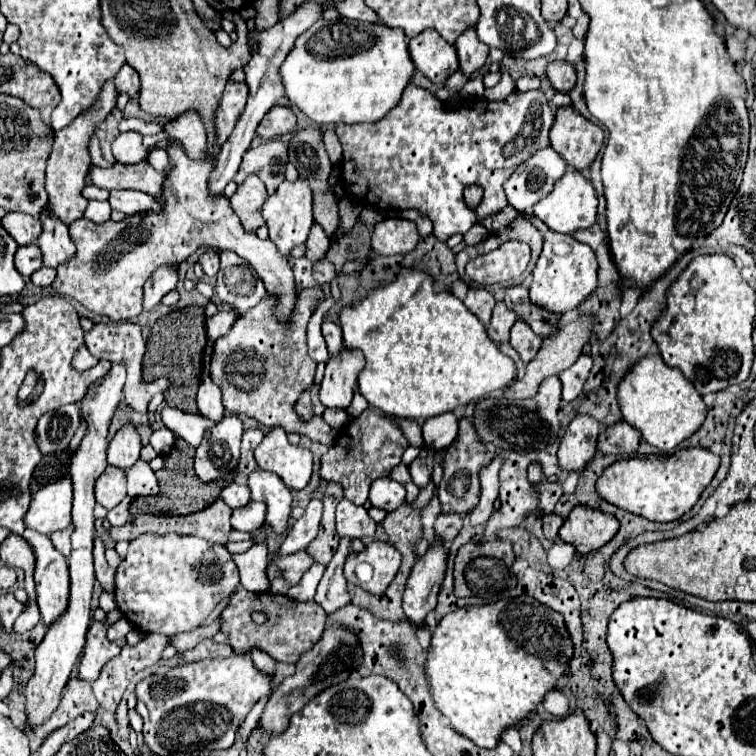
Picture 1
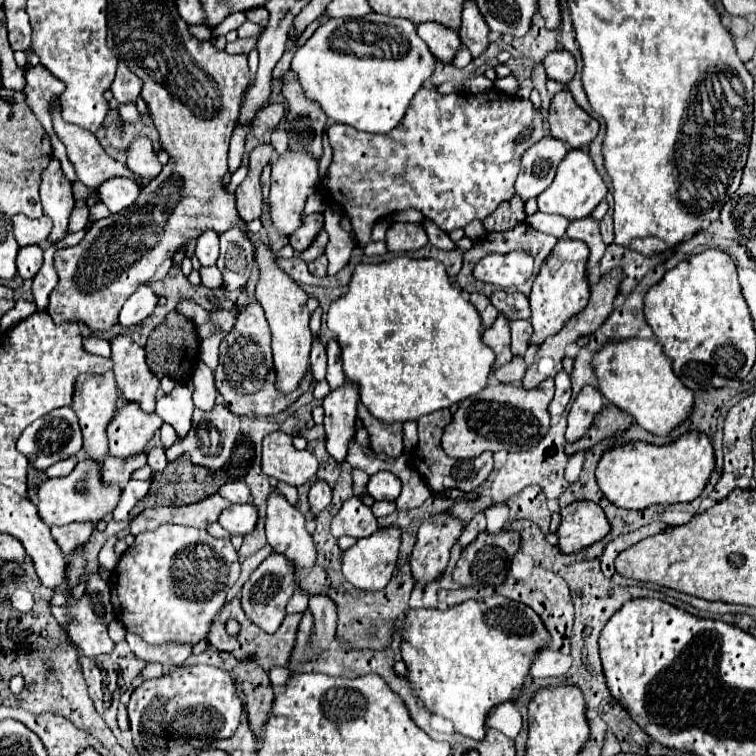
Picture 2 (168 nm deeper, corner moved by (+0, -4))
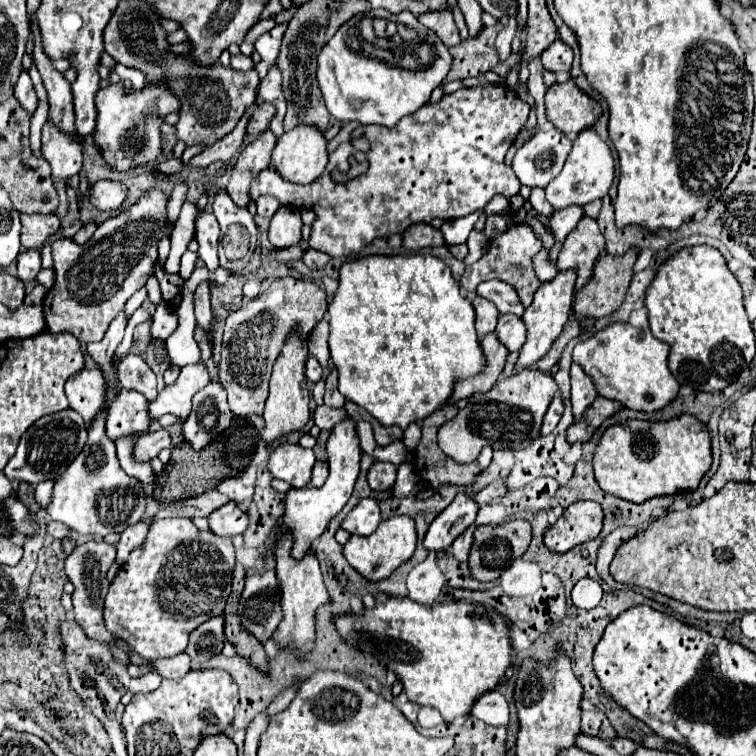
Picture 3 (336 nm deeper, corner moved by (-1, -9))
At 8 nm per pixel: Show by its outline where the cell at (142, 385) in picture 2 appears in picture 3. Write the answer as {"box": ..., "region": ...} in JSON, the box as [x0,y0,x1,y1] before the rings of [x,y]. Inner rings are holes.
{"box":[118,354,156,400],"region":[[[126,354],[118,370],[118,382],[124,390],[134,390],[146,396],[146,400],[156,400],[156,374],[148,368],[148,364],[138,354]]]}

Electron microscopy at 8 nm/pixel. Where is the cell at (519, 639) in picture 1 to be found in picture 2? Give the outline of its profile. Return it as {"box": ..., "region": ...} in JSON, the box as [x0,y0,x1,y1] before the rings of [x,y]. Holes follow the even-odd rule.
{"box":[399,595,547,739],"region":[[[493,595],[489,599],[469,599],[447,609],[411,609],[403,617],[399,637],[401,655],[409,669],[407,681],[413,685],[425,707],[431,713],[453,721],[457,733],[471,739],[483,739],[487,713],[497,703],[511,701],[515,689],[521,689],[535,651],[547,643],[547,629],[531,607],[503,595]]]}

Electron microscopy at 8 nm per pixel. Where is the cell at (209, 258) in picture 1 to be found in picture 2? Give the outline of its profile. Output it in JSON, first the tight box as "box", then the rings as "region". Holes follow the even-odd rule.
{"box":[195,231,219,267],"region":[[[203,231],[199,237],[197,237],[197,247],[195,247],[195,253],[201,261],[203,267],[207,265],[215,265],[217,257],[219,257],[219,239],[217,239],[217,233],[215,231]]]}

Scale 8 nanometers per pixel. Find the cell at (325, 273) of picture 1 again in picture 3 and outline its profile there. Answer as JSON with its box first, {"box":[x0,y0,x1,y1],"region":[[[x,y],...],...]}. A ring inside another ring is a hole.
{"box":[302,248,330,270],"region":[[[308,248],[302,260],[304,260],[304,264],[306,264],[308,268],[312,268],[312,270],[322,270],[322,268],[328,264],[330,256],[328,256],[328,254],[324,254],[324,252],[320,252],[320,250]]]}

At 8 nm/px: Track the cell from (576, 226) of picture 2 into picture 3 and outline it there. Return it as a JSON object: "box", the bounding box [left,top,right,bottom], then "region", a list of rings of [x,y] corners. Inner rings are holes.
{"box":[558,216,606,290],"region":[[[584,216],[578,222],[576,230],[572,230],[564,240],[564,246],[558,254],[558,270],[576,268],[578,270],[576,290],[580,290],[592,278],[592,268],[604,252],[606,252],[604,236],[596,220]]]}

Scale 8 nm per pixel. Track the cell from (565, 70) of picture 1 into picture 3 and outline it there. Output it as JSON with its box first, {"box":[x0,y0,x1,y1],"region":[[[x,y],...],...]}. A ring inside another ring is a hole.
{"box":[542,40,572,74],"region":[[[556,40],[542,52],[542,66],[554,74],[568,74],[572,68],[572,48],[562,40]]]}

